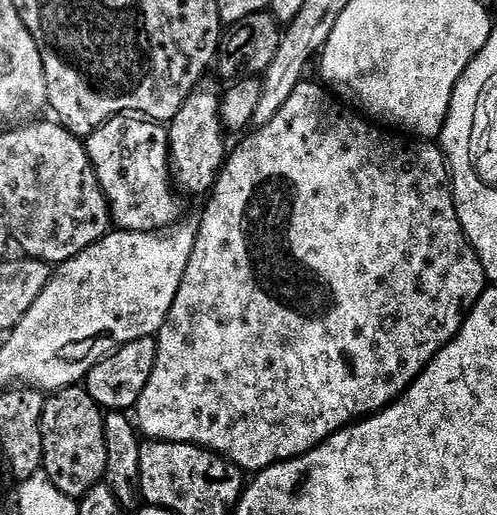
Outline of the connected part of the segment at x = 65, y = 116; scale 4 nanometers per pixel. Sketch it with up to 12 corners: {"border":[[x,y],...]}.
{"border":[[42,58],[47,106],[88,136],[118,116],[153,119],[153,84],[97,96],[57,58]]}

